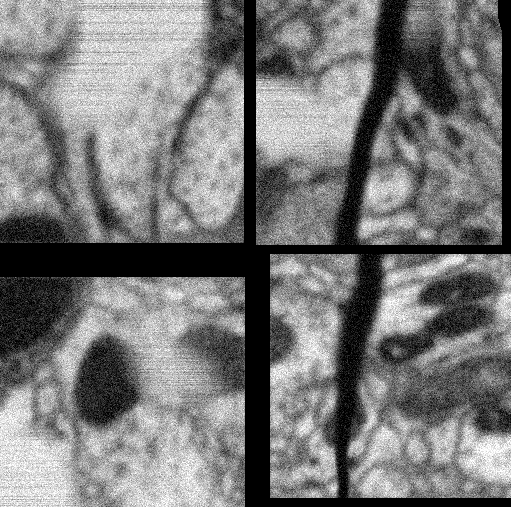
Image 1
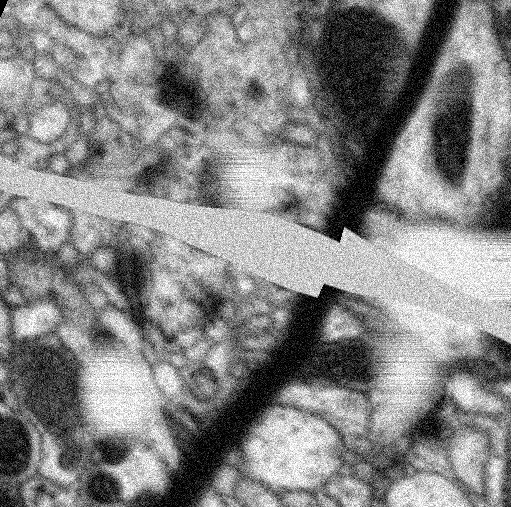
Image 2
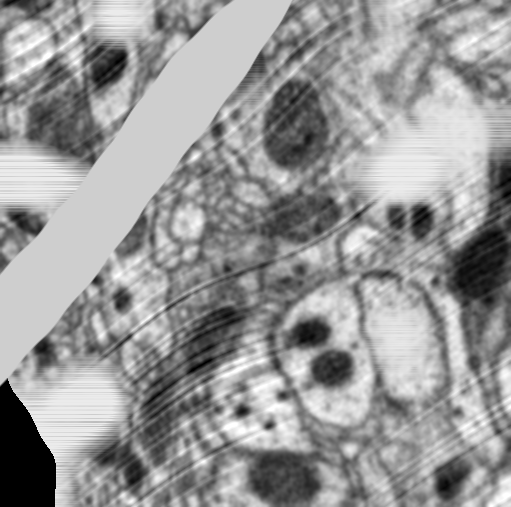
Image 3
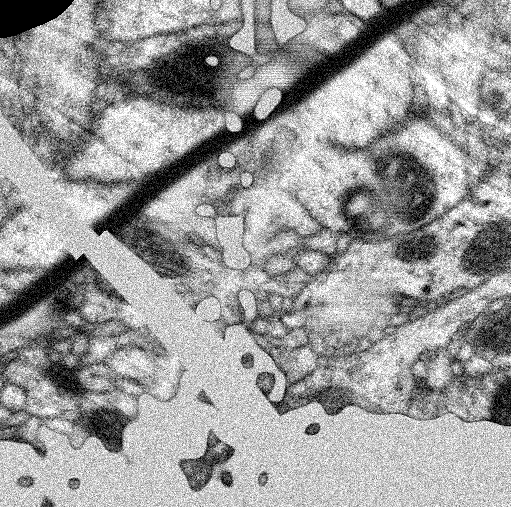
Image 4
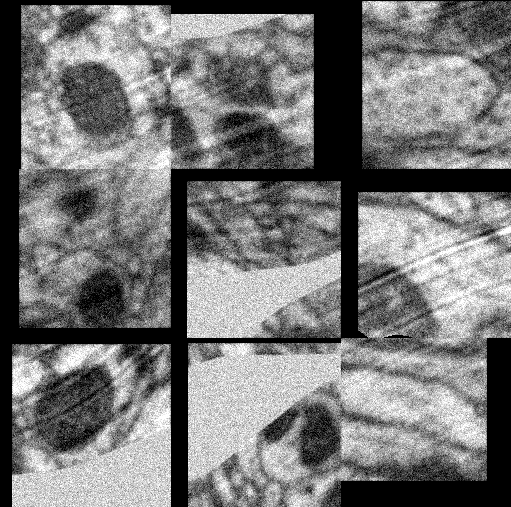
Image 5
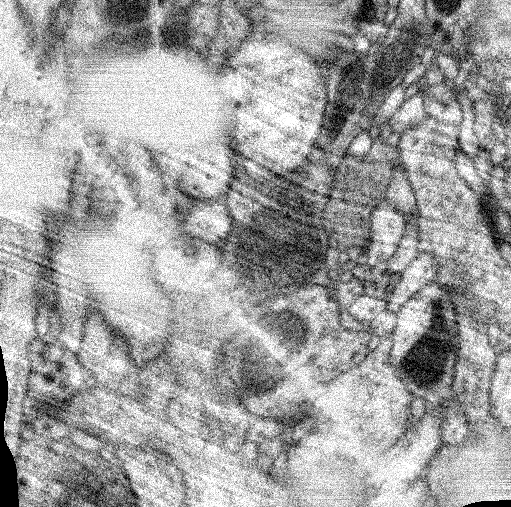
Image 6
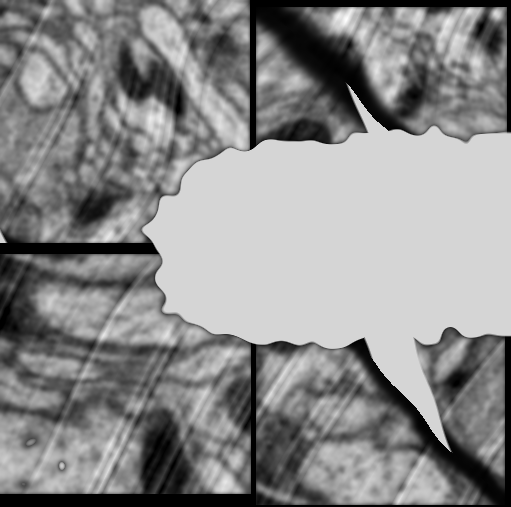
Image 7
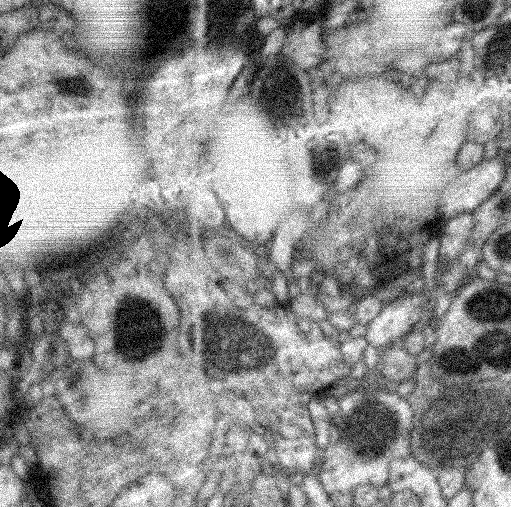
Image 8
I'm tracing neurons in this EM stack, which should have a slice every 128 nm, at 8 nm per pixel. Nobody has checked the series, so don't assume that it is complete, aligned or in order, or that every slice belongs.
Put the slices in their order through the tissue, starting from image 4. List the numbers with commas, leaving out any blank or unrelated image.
4, 3, 6, 5, 7, 1, 8, 2

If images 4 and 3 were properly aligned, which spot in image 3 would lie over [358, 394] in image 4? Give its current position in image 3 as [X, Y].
[133, 296]

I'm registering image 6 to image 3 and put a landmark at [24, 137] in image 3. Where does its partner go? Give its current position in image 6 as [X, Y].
[508, 288]

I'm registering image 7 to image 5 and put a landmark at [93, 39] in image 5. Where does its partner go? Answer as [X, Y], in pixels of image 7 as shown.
[113, 229]

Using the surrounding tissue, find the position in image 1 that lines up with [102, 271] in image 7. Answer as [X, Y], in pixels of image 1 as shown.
[161, 134]

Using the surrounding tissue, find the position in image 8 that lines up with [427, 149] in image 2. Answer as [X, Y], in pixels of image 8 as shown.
[113, 100]

